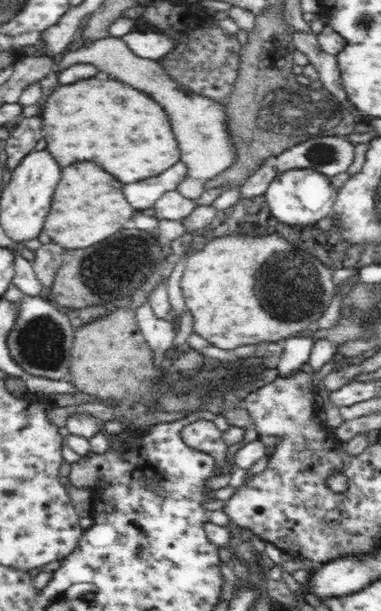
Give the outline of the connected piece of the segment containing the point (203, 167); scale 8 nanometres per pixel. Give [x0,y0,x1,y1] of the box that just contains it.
[54,35,233,199]

